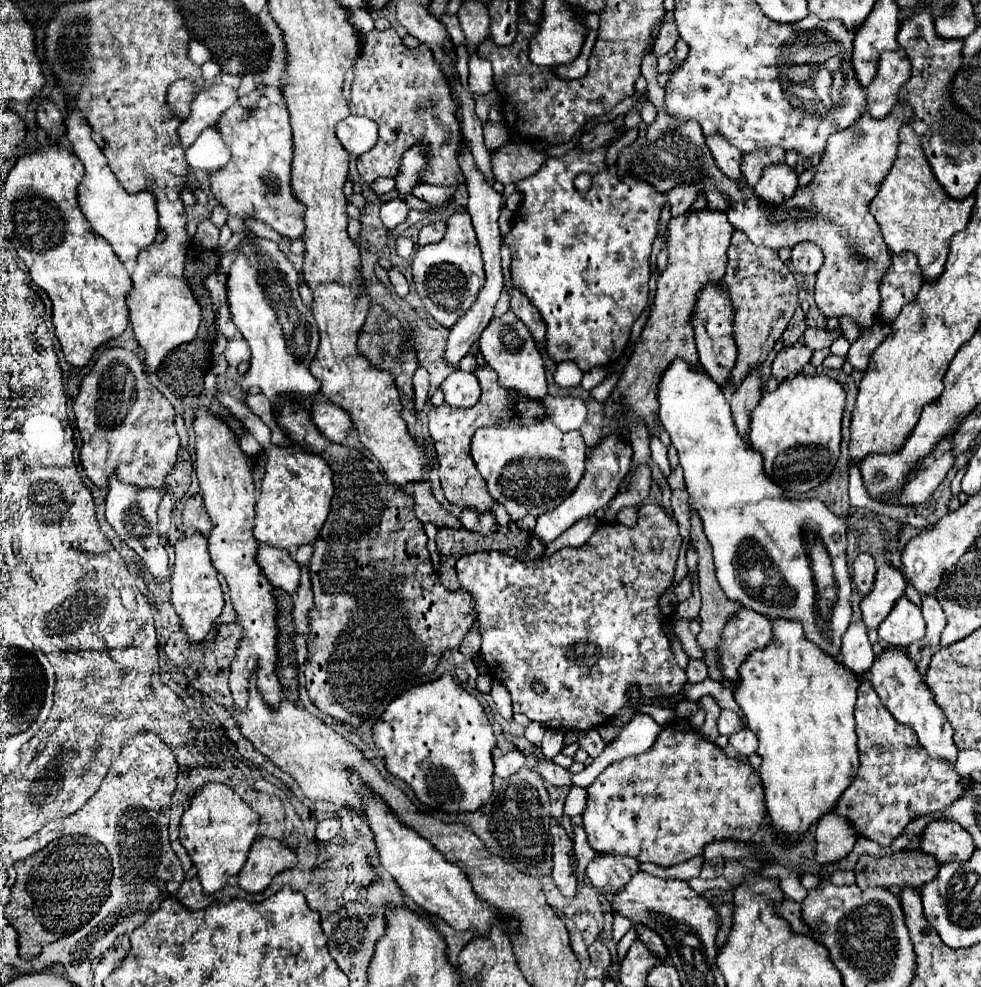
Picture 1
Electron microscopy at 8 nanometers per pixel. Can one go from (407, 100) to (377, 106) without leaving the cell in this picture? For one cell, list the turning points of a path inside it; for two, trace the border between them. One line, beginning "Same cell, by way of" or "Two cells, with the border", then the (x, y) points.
Same cell, by way of (393, 104)

